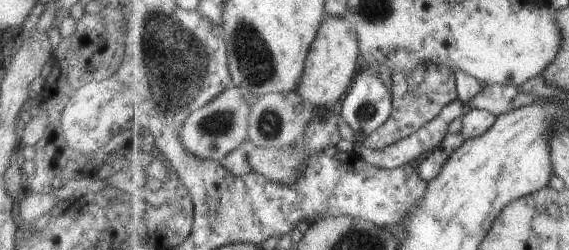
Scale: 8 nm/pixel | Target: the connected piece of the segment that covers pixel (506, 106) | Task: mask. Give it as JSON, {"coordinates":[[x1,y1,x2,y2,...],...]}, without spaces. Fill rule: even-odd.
{"coordinates":[[487,85,480,93,478,93,470,102,473,109,483,108,495,112,497,116,509,114,511,110,517,110,515,98,519,96,518,86,513,85]]}

